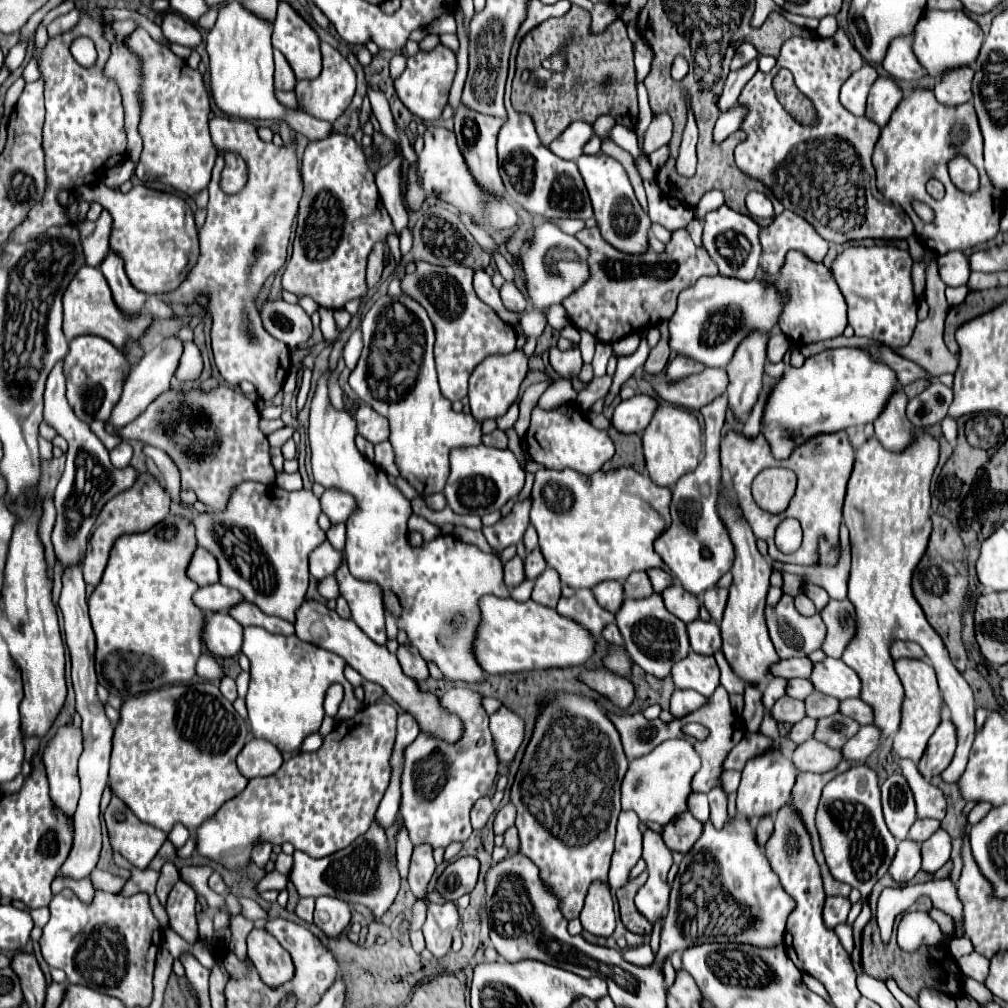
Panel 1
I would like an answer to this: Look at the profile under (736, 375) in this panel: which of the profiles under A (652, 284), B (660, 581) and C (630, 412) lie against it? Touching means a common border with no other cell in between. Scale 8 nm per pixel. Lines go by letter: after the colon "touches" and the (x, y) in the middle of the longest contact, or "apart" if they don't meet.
A: apart
B: apart
C: apart

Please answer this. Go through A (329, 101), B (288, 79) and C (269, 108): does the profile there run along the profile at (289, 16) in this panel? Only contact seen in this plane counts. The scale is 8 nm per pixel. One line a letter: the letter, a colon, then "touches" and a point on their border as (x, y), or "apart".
A: touches (321, 66)
B: touches (288, 62)
C: touches (272, 35)

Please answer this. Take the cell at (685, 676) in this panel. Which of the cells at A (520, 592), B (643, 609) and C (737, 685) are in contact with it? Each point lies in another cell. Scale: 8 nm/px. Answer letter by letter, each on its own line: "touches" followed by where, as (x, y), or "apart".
A: apart
B: touches (676, 662)
C: touches (718, 668)

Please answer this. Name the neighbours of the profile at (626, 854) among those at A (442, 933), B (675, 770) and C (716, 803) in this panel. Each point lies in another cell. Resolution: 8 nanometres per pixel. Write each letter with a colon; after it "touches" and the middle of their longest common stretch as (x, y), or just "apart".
A: apart
B: touches (635, 813)
C: apart

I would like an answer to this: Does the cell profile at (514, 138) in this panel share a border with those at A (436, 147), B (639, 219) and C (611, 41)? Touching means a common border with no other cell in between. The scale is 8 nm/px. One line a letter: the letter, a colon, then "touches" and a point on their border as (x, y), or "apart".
A: touches (511, 202)
B: touches (586, 188)
C: touches (533, 125)

